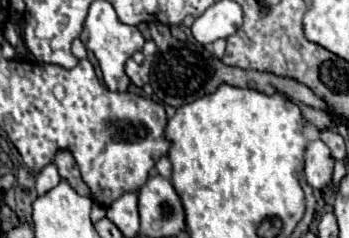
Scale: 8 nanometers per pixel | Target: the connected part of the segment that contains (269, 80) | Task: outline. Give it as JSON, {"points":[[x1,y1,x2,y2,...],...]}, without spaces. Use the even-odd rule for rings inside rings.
{"points":[[155,22,155,24,149,24,149,28,151,28,151,38,157,44,157,52,155,52,155,58,151,64,151,88,163,104,179,108,187,102,193,102,205,94,215,92,217,86,221,86,221,84,231,84,231,86,241,86,241,88,257,88,265,94,279,92,279,94,287,96,291,102,295,102,301,108,303,118,309,120,311,124,315,124,319,130,333,126,333,118,327,112,327,104,323,100,319,100,305,84,299,84,293,78,275,76,271,72,241,70,241,68,227,66,219,58,215,58,205,46,201,46,197,42,191,44,191,42,175,40,165,24]]}

